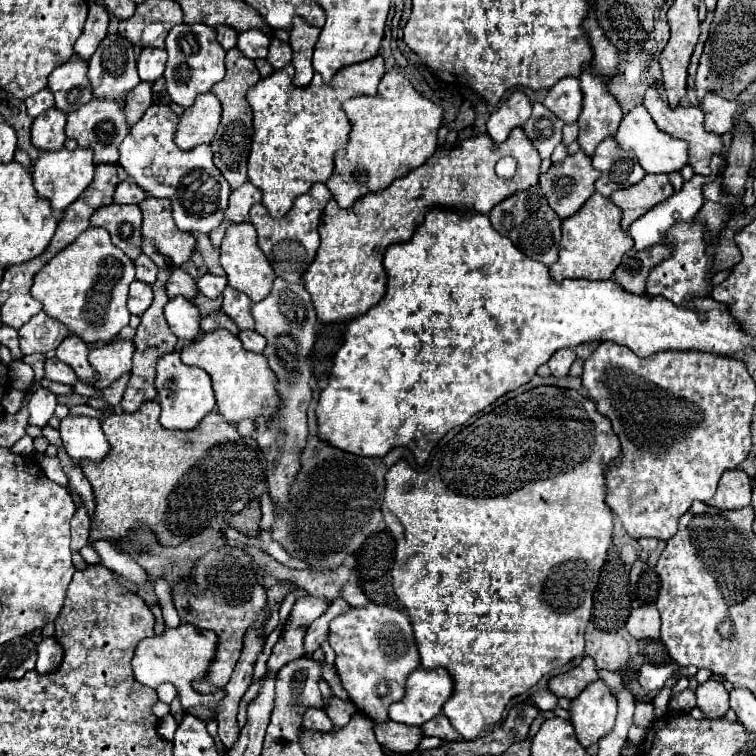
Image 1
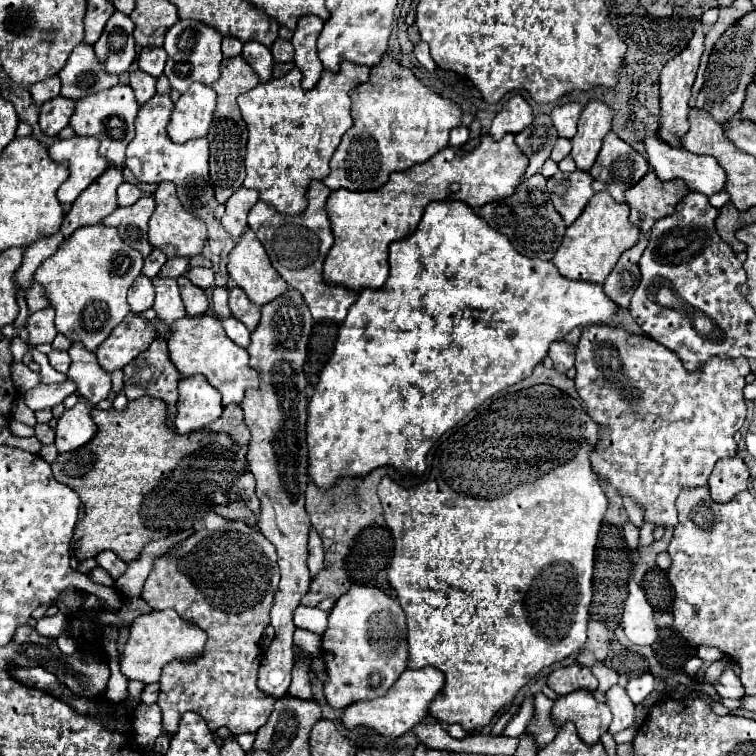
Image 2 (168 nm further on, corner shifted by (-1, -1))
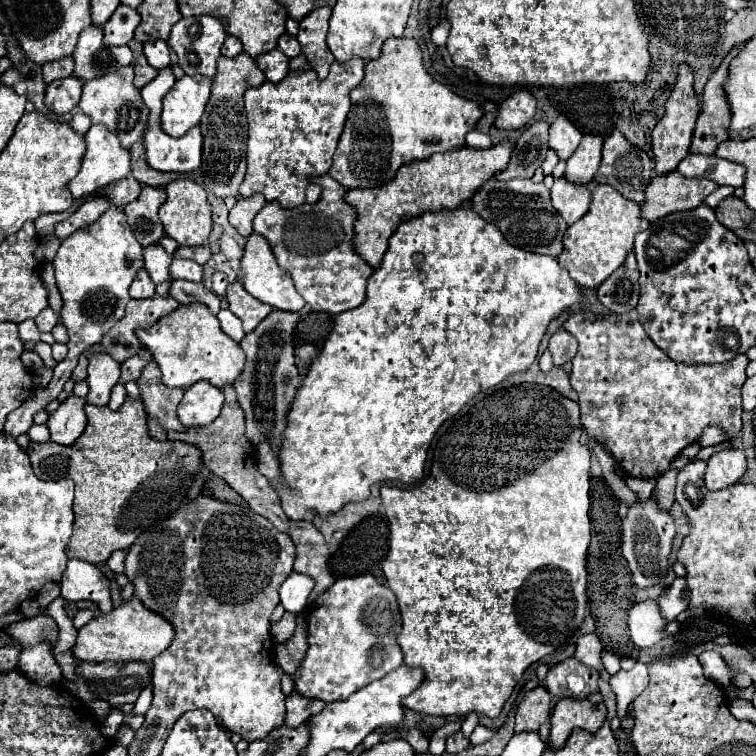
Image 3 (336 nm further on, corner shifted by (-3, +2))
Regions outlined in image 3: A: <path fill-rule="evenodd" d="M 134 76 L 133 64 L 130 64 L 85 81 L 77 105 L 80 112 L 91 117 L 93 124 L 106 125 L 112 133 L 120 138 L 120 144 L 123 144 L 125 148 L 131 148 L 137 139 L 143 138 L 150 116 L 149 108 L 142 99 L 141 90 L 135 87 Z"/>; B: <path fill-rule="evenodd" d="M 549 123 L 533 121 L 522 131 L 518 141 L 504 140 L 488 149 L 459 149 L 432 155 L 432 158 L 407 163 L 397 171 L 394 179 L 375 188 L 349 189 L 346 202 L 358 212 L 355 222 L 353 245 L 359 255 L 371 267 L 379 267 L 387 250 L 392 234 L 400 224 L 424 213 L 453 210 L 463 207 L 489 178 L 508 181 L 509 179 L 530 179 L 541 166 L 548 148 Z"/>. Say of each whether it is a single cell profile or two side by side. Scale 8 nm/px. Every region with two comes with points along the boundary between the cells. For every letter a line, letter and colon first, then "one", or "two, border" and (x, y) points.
A: one
B: two, border (515, 144), (507, 164), (498, 170), (493, 175), (494, 177)

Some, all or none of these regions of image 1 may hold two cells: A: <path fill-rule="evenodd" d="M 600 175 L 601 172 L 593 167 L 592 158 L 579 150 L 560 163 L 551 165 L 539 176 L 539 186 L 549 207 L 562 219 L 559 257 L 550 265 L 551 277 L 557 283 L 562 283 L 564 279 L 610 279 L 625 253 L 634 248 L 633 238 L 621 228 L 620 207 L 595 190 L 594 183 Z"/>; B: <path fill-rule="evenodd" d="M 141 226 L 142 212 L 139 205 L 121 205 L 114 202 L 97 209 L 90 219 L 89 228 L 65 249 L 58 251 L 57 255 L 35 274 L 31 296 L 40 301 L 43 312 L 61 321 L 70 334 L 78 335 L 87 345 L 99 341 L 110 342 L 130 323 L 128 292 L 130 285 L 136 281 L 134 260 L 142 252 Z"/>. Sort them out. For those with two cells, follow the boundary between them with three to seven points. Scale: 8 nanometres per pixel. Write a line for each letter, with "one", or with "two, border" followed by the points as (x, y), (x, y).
A: two, border (595, 192), (574, 213), (562, 220)
B: two, border (90, 226), (104, 228), (111, 241), (133, 260)

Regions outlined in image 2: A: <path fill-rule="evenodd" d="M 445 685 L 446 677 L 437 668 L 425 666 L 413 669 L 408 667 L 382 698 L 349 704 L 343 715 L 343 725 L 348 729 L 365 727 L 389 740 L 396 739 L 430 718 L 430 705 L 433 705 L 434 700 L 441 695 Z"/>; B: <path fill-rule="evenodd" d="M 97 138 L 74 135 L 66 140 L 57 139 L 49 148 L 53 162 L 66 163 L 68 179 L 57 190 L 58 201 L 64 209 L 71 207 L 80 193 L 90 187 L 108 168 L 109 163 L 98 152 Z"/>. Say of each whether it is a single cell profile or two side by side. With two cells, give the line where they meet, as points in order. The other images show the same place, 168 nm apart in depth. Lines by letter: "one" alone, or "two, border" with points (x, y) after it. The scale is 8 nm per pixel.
A: one
B: one

